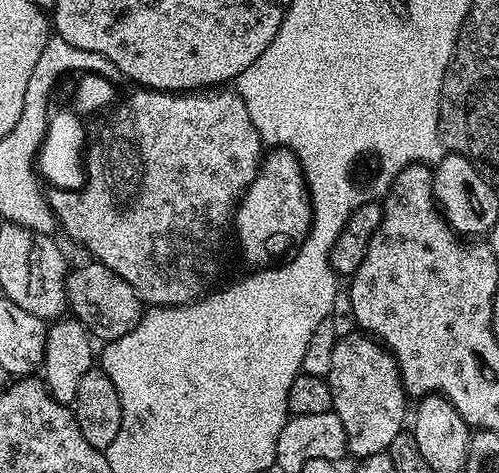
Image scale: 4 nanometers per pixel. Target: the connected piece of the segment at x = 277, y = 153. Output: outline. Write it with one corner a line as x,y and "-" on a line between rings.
285,147
265,154
262,168
247,189
244,201
236,209
236,241
238,237
238,245
250,267
270,267
281,262
310,233
310,193
306,190
306,177
296,155

